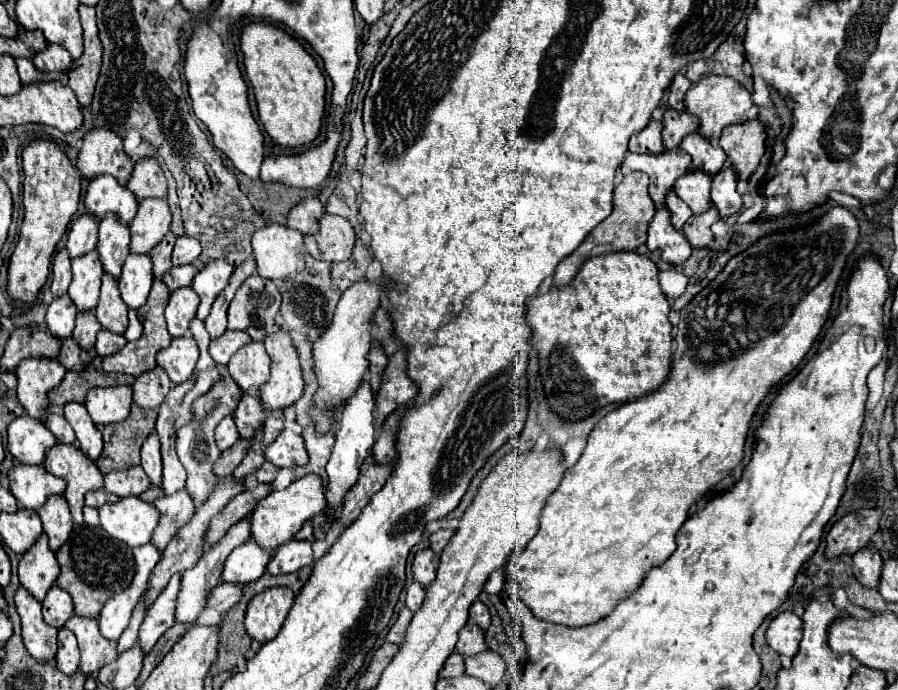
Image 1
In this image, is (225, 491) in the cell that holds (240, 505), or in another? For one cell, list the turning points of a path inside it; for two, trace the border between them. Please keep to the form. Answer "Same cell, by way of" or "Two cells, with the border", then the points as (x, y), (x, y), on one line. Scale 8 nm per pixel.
Two cells, with the border (206, 544), (204, 537), (211, 520), (237, 494), (243, 493), (243, 490), (246, 490), (248, 485)

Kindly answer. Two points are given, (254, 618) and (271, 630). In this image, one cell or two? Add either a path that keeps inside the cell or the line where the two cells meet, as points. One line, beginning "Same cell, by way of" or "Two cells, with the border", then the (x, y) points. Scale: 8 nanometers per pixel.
Same cell, by way of (258, 631)

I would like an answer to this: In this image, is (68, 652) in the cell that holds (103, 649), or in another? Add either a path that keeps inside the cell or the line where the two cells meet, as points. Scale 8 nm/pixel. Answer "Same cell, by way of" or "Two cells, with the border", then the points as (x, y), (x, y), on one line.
Two cells, with the border (65, 627), (68, 628), (73, 634), (75, 634), (78, 640), (78, 647), (80, 650), (80, 664), (78, 667), (78, 671)

